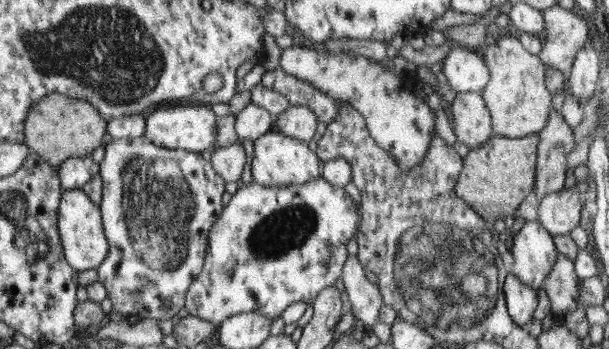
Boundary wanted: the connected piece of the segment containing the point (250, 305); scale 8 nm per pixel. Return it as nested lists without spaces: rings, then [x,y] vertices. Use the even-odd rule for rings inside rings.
[[[325,178],[314,179],[304,184],[262,186],[257,182],[238,188],[227,201],[221,214],[209,232],[208,254],[205,267],[186,292],[188,315],[214,324],[221,324],[231,316],[259,311],[262,315],[280,317],[288,306],[295,303],[313,302],[328,286],[342,276],[346,260],[346,242],[360,224],[358,208],[344,187],[334,186]]]

